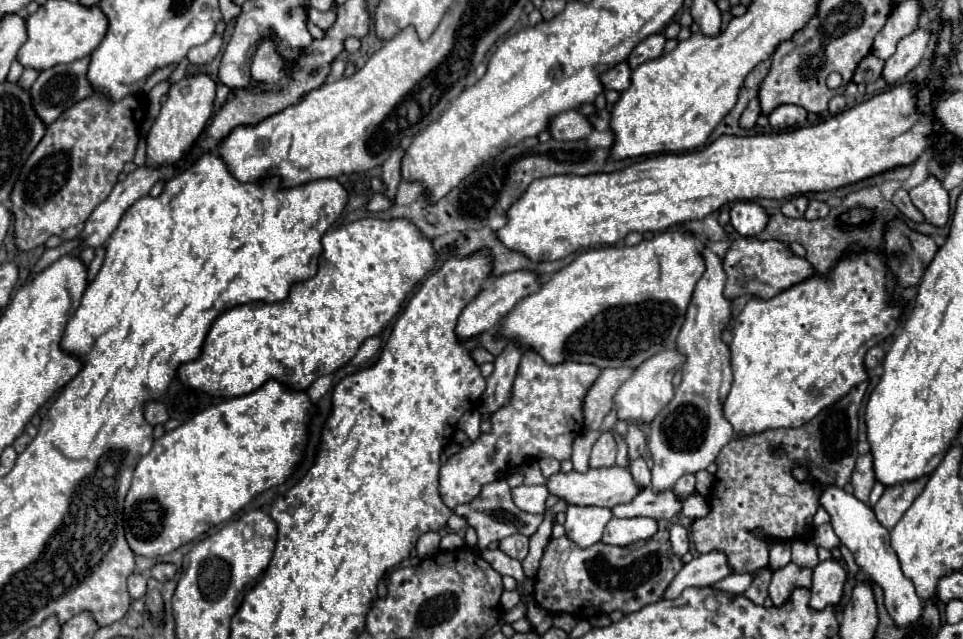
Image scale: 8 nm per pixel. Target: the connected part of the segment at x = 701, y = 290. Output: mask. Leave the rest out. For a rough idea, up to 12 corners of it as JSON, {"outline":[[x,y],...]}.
{"outline":[[706,246],[676,348],[682,384],[648,428],[652,490],[736,438],[726,274]]}

